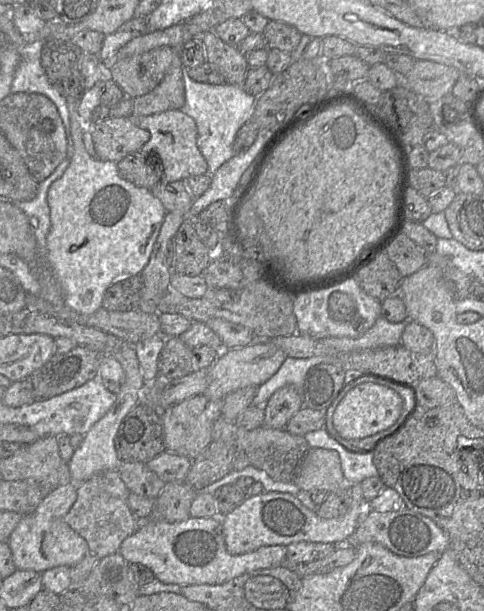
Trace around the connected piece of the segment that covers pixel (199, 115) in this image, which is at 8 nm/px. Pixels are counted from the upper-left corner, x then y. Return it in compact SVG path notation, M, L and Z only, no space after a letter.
M183 66L185 104L181 110L196 123L197 146L207 162L207 175L213 175L234 156L235 136L238 130L251 119L256 97L246 93L240 85L196 82L189 76L188 70L188 67Z

